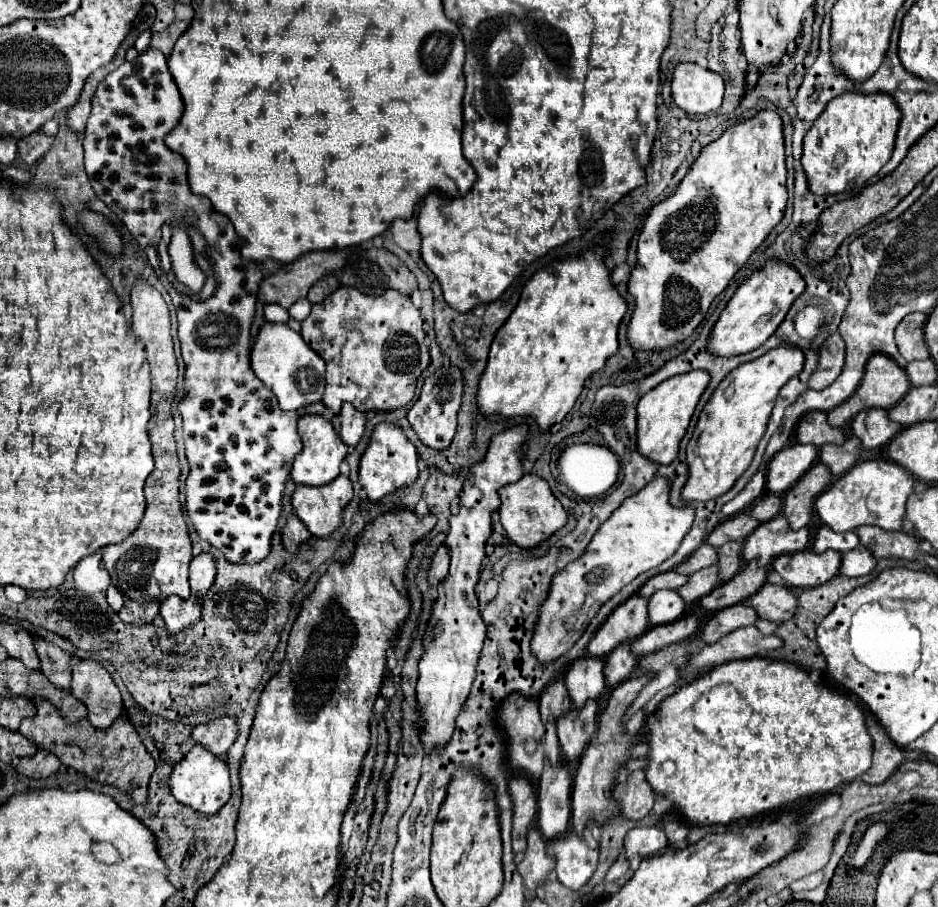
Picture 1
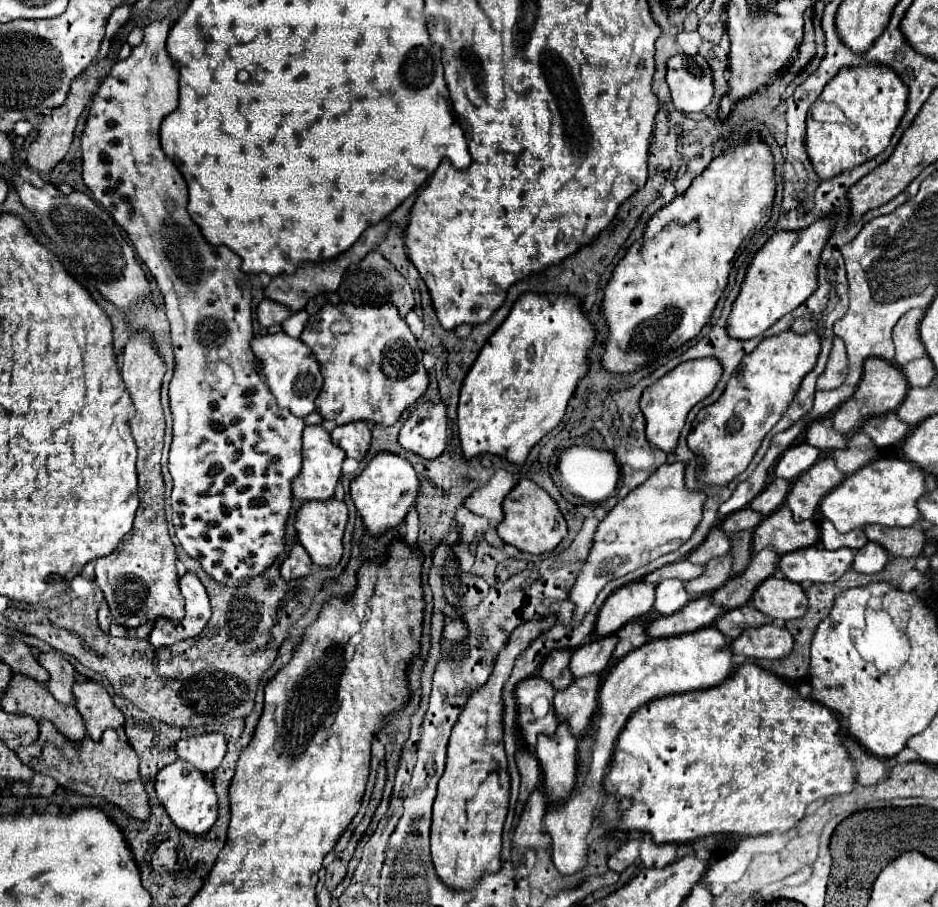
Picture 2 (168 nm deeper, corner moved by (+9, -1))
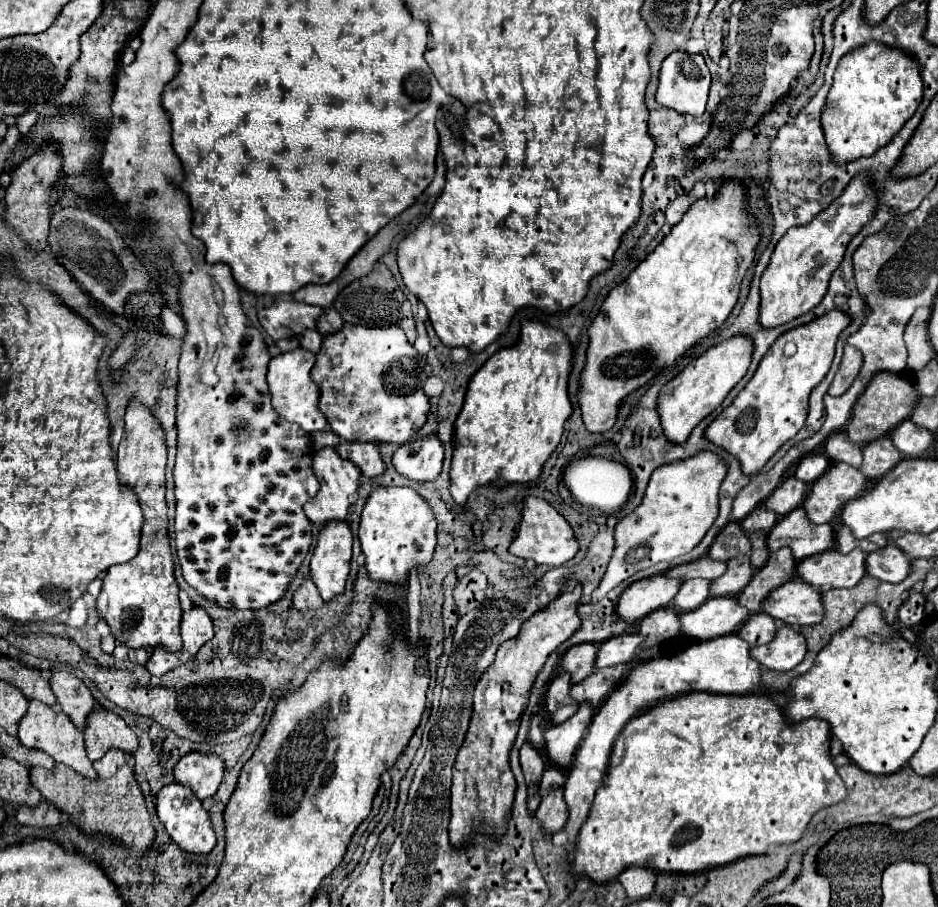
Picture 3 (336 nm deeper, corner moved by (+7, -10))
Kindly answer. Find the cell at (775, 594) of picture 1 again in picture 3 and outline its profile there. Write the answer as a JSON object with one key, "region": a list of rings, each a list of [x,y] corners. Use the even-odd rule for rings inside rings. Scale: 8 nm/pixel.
{"region":[[[789,580],[763,600],[763,612],[789,626],[817,624],[823,618],[821,594],[805,582]]]}

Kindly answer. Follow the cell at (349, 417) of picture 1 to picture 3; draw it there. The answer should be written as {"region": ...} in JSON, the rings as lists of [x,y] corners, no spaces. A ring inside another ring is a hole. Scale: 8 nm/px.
{"region":[[[341,440],[341,444],[337,446],[337,454],[345,460],[351,460],[361,470],[361,474],[365,474],[367,478],[375,478],[375,476],[383,474],[383,470],[385,470],[379,448],[373,442]]]}

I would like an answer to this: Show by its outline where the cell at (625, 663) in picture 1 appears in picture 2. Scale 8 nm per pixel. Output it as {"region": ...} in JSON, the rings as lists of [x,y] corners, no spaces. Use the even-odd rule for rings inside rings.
{"region":[[[637,619],[637,621],[631,621],[629,625],[625,625],[617,633],[619,635],[619,645],[615,647],[615,653],[613,653],[615,659],[625,657],[633,649],[637,649],[637,647],[641,647],[649,641],[649,637],[645,637],[645,625],[647,625],[647,619]]]}

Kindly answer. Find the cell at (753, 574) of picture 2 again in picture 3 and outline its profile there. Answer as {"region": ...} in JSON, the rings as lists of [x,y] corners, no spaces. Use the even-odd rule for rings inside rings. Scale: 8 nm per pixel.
{"region":[[[781,548],[775,554],[769,556],[767,564],[755,572],[751,582],[745,586],[745,590],[737,596],[737,602],[749,610],[749,614],[755,614],[761,610],[761,602],[765,596],[775,590],[777,586],[789,582],[795,574],[793,570],[795,560],[791,558],[791,550]]]}

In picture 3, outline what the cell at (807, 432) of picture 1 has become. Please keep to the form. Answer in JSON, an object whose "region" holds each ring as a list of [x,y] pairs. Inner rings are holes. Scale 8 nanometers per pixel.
{"region":[[[843,430],[831,434],[825,442],[825,454],[833,460],[833,462],[845,462],[851,466],[859,466],[861,464],[861,448],[851,444],[847,434]]]}

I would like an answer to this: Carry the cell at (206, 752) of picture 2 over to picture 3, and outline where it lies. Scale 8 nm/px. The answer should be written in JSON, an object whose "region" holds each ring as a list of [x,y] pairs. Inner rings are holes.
{"region":[[[189,752],[175,764],[175,782],[189,786],[197,798],[213,796],[221,784],[225,764],[217,754]]]}

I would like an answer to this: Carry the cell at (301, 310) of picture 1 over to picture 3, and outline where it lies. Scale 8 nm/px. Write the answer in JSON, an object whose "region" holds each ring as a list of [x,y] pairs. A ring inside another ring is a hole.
{"region":[[[305,330],[301,336],[299,336],[299,344],[303,348],[307,348],[309,352],[317,352],[319,346],[321,346],[321,334],[317,330]]]}

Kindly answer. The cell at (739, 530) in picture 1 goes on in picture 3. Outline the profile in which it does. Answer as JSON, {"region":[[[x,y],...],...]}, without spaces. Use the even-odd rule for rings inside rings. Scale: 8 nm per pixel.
{"region":[[[759,506],[759,508],[755,508],[747,518],[743,518],[743,520],[739,522],[739,526],[745,530],[745,534],[751,534],[751,532],[755,532],[755,530],[765,530],[765,532],[767,532],[767,530],[773,528],[775,522],[777,522],[777,514],[765,510],[763,506]]]}

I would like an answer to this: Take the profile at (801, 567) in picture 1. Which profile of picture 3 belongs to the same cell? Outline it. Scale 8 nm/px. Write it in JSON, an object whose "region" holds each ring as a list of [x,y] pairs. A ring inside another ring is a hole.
{"region":[[[827,550],[797,562],[797,576],[815,588],[851,588],[855,586],[865,570],[865,552],[853,550],[849,554],[839,554],[837,550]]]}

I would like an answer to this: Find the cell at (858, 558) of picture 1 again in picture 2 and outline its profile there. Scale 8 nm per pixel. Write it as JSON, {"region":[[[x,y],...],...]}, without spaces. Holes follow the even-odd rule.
{"region":[[[869,541],[865,547],[855,551],[853,569],[857,569],[859,573],[879,573],[883,571],[887,561],[889,561],[889,553],[881,545]]]}

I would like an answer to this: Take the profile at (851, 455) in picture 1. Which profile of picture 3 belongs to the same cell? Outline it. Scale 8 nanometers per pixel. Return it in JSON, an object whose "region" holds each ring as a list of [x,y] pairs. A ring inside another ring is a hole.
{"region":[[[883,436],[879,440],[873,440],[863,446],[863,462],[859,466],[859,472],[867,478],[881,478],[887,474],[903,456],[891,446],[889,436]]]}

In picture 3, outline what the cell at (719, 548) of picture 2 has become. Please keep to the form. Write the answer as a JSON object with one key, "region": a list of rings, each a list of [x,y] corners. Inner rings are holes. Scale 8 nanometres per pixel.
{"region":[[[729,522],[715,538],[713,546],[709,548],[709,558],[711,560],[721,560],[727,562],[731,558],[737,558],[739,554],[749,554],[751,544],[745,532],[739,528],[737,522]]]}

